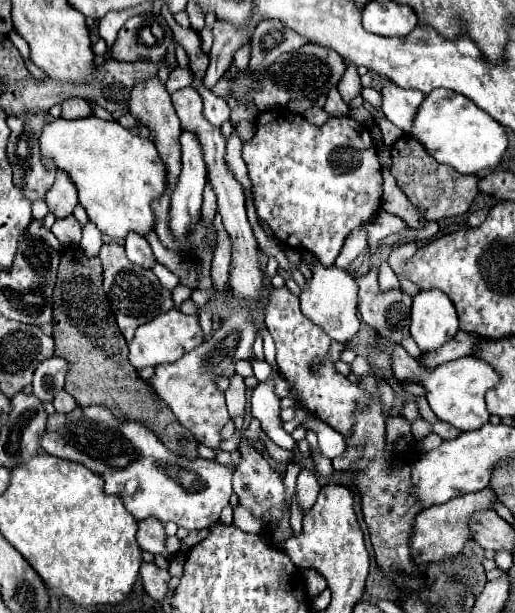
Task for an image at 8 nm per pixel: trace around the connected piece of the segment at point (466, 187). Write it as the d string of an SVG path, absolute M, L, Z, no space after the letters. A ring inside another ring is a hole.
M401 136L391 148L391 174L399 180L401 190L427 222L465 214L479 196L479 178L475 174L459 174L451 166L443 166L413 136Z

